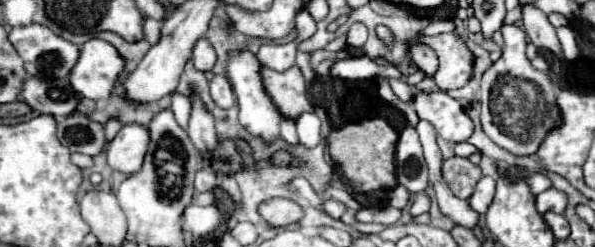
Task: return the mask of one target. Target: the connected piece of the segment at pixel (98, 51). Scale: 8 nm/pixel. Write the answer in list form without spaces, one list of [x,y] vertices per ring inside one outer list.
[[[93,38],[83,44],[79,60],[71,70],[73,88],[93,100],[107,100],[125,70],[125,58],[105,40]]]

